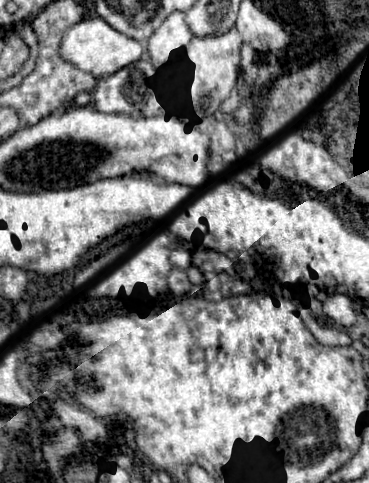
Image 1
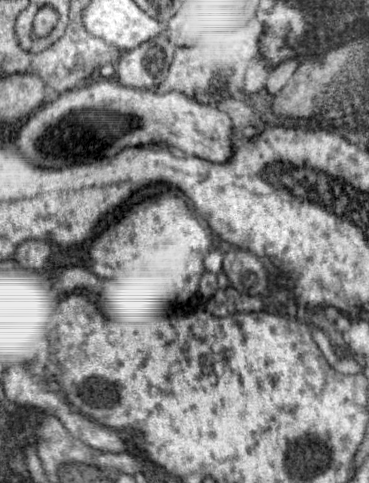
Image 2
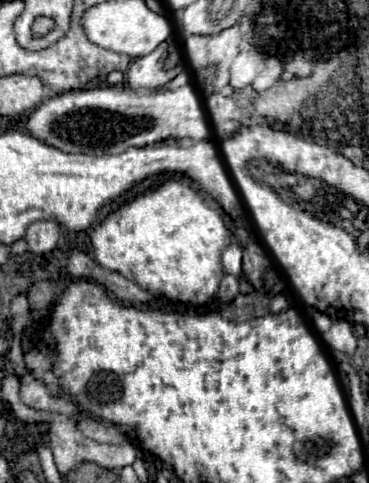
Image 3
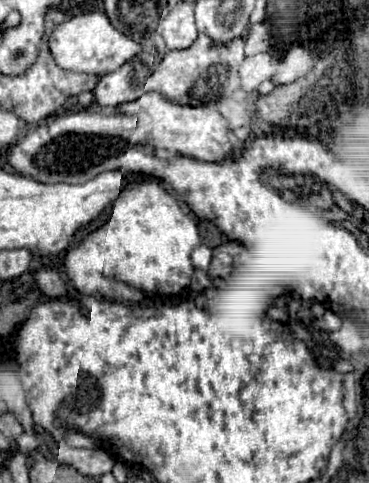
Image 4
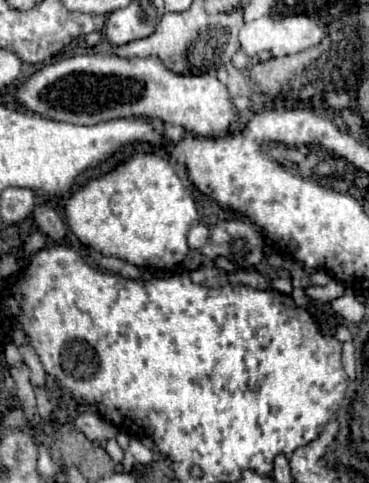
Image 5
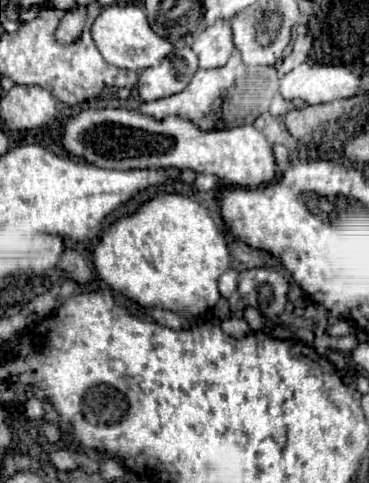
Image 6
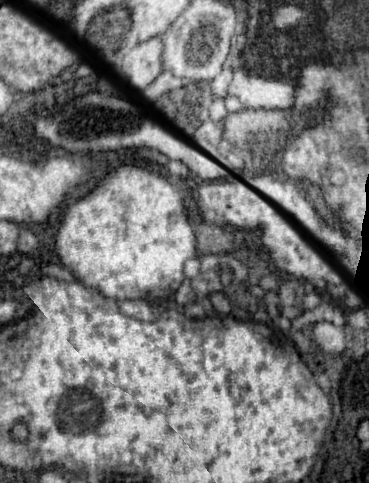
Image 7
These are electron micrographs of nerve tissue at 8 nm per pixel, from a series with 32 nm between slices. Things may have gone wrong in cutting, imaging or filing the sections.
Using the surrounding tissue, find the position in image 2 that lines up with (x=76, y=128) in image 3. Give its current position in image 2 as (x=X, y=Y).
(x=70, y=135)

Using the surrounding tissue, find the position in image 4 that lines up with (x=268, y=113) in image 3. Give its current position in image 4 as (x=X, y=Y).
(x=271, y=117)

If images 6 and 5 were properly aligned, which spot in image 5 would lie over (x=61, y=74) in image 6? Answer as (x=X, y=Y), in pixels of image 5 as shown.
(x=21, y=35)

